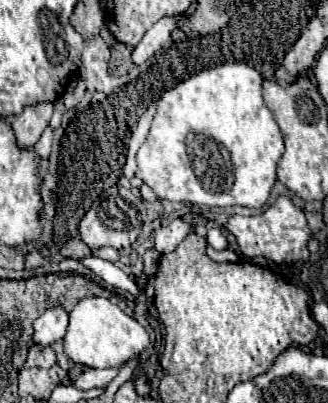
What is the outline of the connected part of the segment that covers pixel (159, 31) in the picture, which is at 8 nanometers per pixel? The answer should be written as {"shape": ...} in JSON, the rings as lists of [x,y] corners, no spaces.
{"shape":[[[177,16],[177,18],[161,18],[151,30],[147,30],[147,34],[143,36],[143,40],[135,46],[135,50],[131,54],[133,64],[135,66],[141,66],[145,60],[149,60],[163,46],[163,42],[169,38],[169,34],[177,28],[177,22],[181,18],[183,16]]]}

